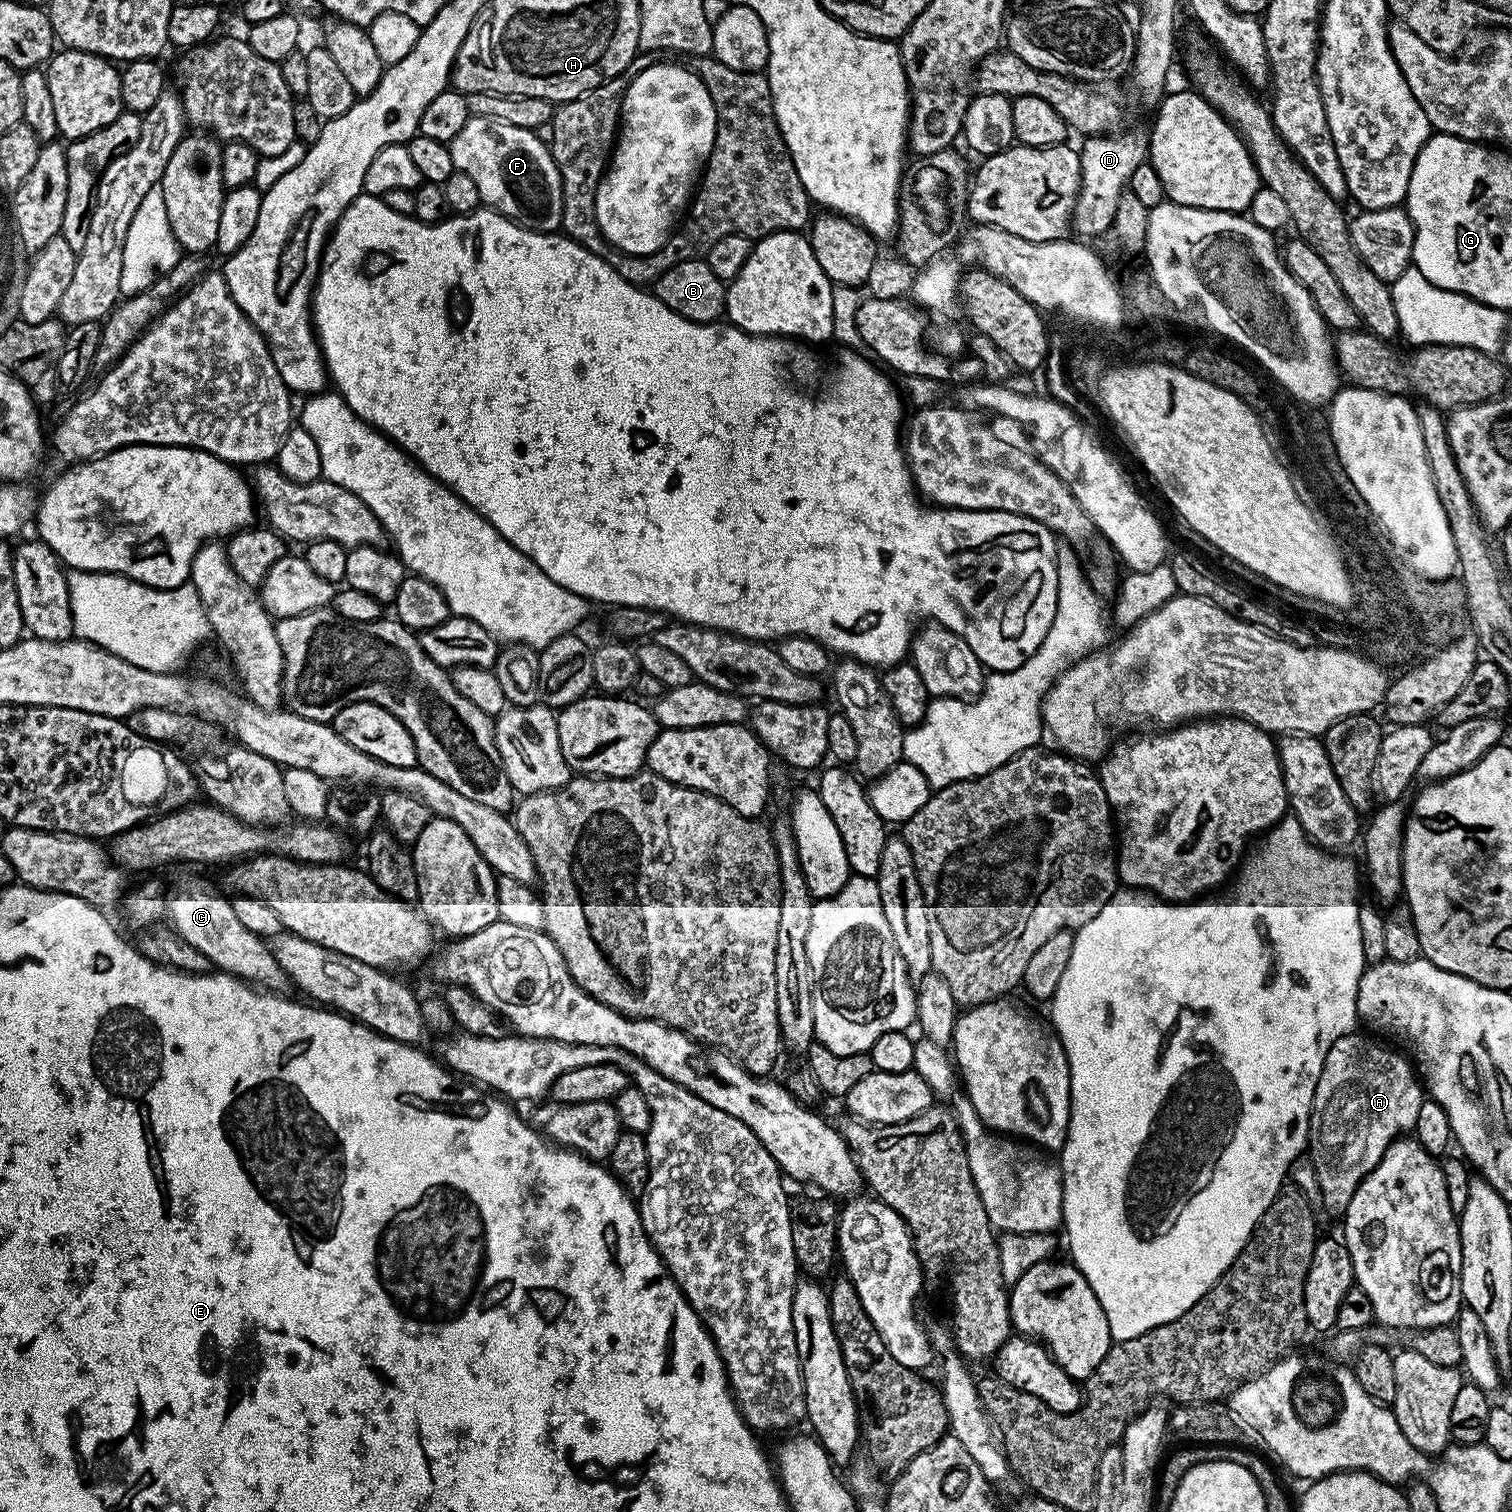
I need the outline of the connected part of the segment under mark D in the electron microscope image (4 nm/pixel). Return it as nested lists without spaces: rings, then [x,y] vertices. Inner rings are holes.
[[[1121,130],[1115,134],[1090,136],[1083,141],[1084,148],[1079,149],[1080,193],[1076,195],[1076,211],[1072,213],[1072,228],[1077,237],[1100,236],[1113,227],[1119,196],[1126,190],[1130,174],[1148,160],[1148,137],[1147,131]]]

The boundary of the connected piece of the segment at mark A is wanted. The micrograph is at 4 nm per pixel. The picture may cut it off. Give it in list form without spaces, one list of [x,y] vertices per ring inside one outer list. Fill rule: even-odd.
[[[1356,1035],[1339,1036],[1330,1046],[1324,1059],[1322,1074],[1318,1078],[1318,1086],[1314,1090],[1312,1109],[1308,1119],[1306,1153],[1311,1160],[1313,1174],[1320,1188],[1323,1207],[1328,1207],[1336,1214],[1343,1213],[1347,1208],[1350,1198],[1354,1198],[1356,1187],[1364,1181],[1370,1170],[1374,1170],[1374,1166],[1378,1166],[1378,1162],[1384,1157],[1393,1140],[1415,1129],[1418,1122],[1418,1110],[1426,1098],[1426,1092],[1418,1079],[1418,1073],[1407,1055],[1399,1056],[1395,1052],[1397,1051],[1395,1047],[1371,1035],[1368,1035],[1369,1037]]]

